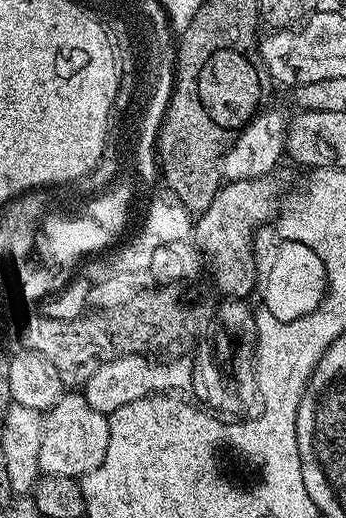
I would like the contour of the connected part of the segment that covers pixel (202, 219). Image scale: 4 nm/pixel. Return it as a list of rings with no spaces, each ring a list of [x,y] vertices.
[[[264,175],[258,179],[235,179],[226,182],[217,192],[215,201],[203,212],[196,216],[193,229],[194,240],[203,252],[207,273],[213,278],[217,286],[218,296],[231,299],[248,300],[257,290],[257,262],[253,256],[253,235],[259,227],[272,224],[278,218],[279,208],[283,203],[281,187],[276,183],[273,175]]]

